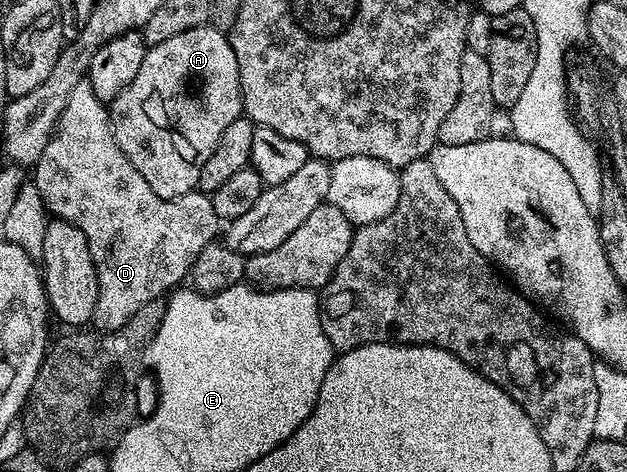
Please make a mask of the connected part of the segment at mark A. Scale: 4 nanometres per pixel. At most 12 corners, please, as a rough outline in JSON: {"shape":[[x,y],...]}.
{"shape":[[231,38],[151,44],[110,105],[118,149],[163,199],[200,186],[241,118]]}

